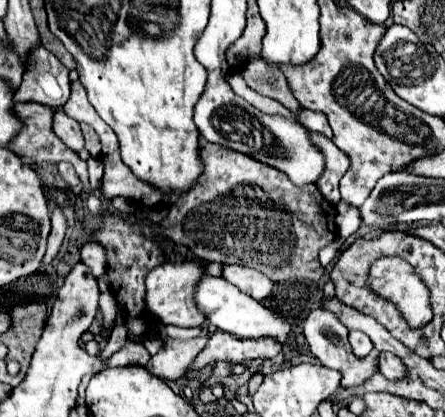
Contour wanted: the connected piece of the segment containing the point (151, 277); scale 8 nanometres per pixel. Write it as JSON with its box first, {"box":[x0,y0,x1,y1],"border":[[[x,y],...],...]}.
{"box":[146,261,208,327],"border":[[[182,261],[182,263],[164,263],[152,269],[146,277],[146,307],[148,311],[164,325],[176,327],[200,327],[206,321],[206,315],[198,309],[194,301],[194,289],[204,275],[208,263],[204,261]]]}

